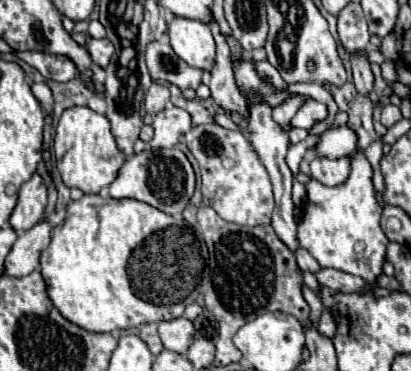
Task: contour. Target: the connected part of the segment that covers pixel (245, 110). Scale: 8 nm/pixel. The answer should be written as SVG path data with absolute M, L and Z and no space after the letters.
M211 20L211 32L215 38L217 46L217 56L215 56L215 66L209 72L209 88L211 88L211 98L227 112L237 112L243 118L249 118L249 106L247 100L243 98L235 74L233 74L233 62L229 54L229 44L225 36L221 34L219 22Z

